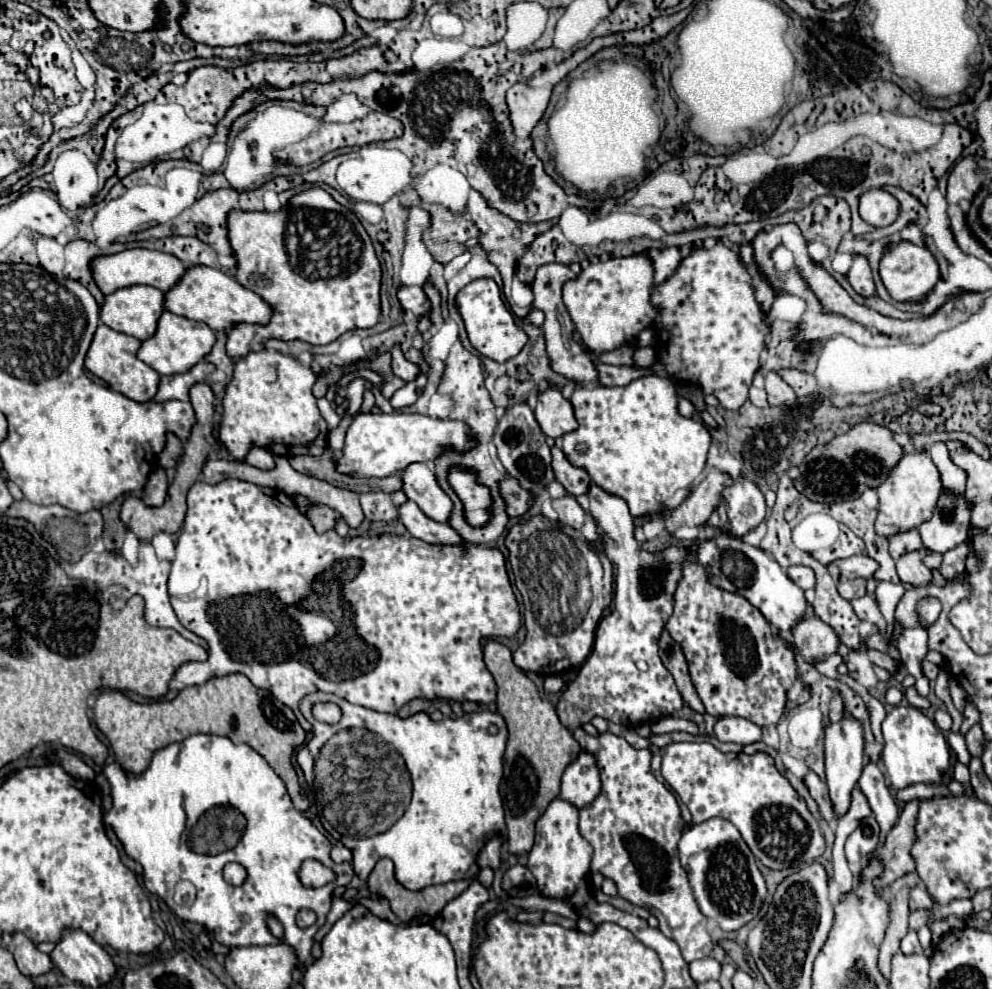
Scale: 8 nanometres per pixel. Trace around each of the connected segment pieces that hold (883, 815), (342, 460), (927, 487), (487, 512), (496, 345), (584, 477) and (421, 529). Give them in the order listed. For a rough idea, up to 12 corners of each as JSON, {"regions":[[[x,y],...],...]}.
{"regions":[[[868,762],[858,788],[882,828],[880,842],[900,810],[880,764]],[[358,412],[336,470],[384,478],[442,446],[474,446],[460,420]],[[904,454],[878,486],[876,532],[892,536],[932,516],[940,472]],[[452,466],[448,482],[472,528],[492,518],[490,488],[478,472]],[[492,278],[456,294],[470,344],[506,362],[528,342]],[[552,446],[552,470],[568,494],[586,494],[590,476]],[[412,500],[398,506],[400,522],[428,544],[460,544],[456,530],[428,518]]]}

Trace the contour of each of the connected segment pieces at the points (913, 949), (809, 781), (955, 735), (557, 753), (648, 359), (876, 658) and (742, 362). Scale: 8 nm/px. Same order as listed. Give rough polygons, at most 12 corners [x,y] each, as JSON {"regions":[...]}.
{"regions":[[[916,930],[902,938],[904,954],[920,954]],[[814,772],[806,776],[810,796],[822,818],[836,818],[826,786]],[[960,732],[948,734],[948,744],[962,764],[968,764],[970,752]],[[486,642],[508,732],[500,784],[510,852],[560,794],[580,744],[504,644]],[[636,348],[634,362],[652,366],[656,362],[654,348]],[[866,650],[872,664],[896,672],[896,664],[888,654]],[[722,242],[654,286],[658,360],[738,410],[770,334]]]}

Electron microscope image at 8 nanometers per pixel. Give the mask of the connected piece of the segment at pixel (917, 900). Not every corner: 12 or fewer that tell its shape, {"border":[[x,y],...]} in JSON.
{"border":[[924,888],[910,890],[910,910],[930,906],[932,900]]}

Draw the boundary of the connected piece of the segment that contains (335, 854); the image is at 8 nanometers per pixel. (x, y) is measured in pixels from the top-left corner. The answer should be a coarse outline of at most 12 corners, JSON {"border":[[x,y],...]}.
{"border":[[344,844],[332,848],[334,862],[352,862],[352,852]]}

